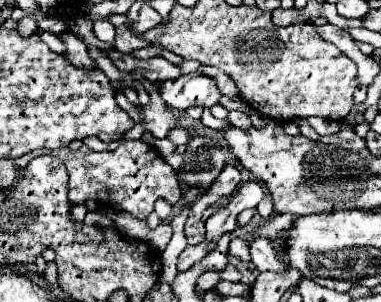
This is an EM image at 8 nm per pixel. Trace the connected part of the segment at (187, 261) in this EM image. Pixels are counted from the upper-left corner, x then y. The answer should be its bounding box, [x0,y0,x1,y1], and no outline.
[177,243,213,271]

